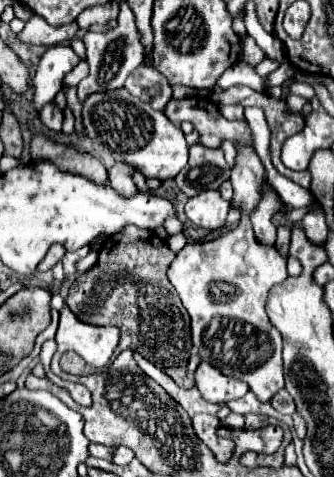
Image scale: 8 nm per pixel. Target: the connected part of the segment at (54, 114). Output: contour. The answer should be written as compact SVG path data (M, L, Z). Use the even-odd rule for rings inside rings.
M54 100L48 102L48 104L40 110L40 118L42 118L42 122L44 122L50 130L62 130L64 114L62 114L62 110L58 110L58 106L54 106Z

